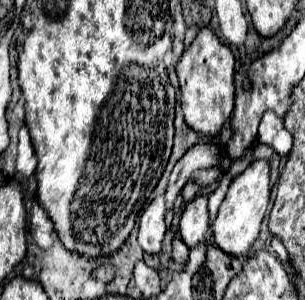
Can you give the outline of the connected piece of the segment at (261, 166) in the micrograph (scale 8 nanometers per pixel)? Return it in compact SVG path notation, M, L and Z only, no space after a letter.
M254 160L240 176L236 176L232 180L224 202L220 204L218 216L212 224L216 246L220 246L224 252L228 252L236 258L250 254L250 248L260 234L260 226L266 216L268 202L270 202L270 162Z

